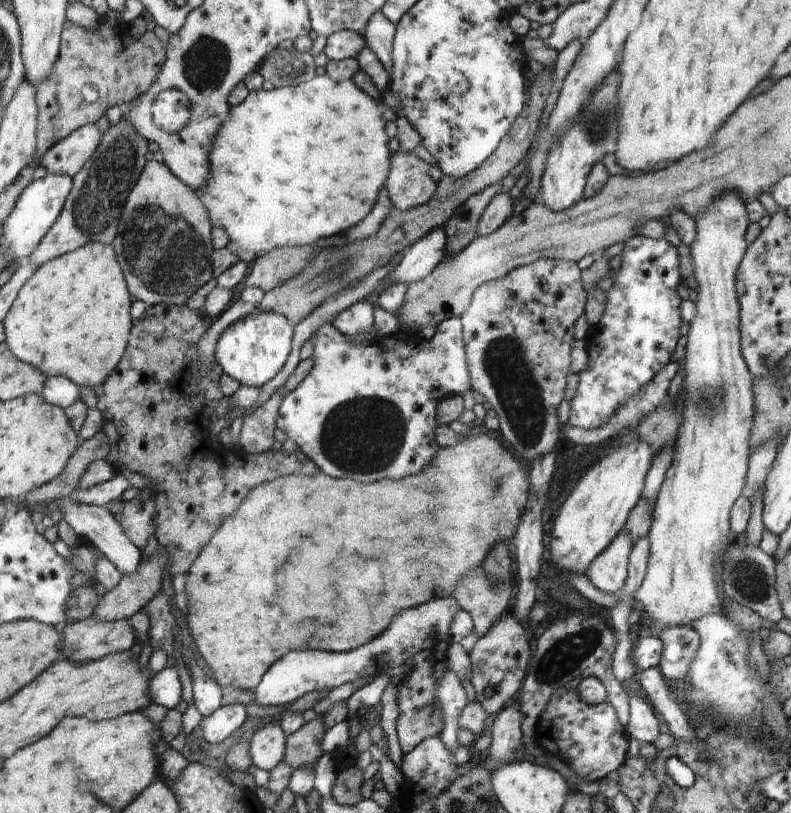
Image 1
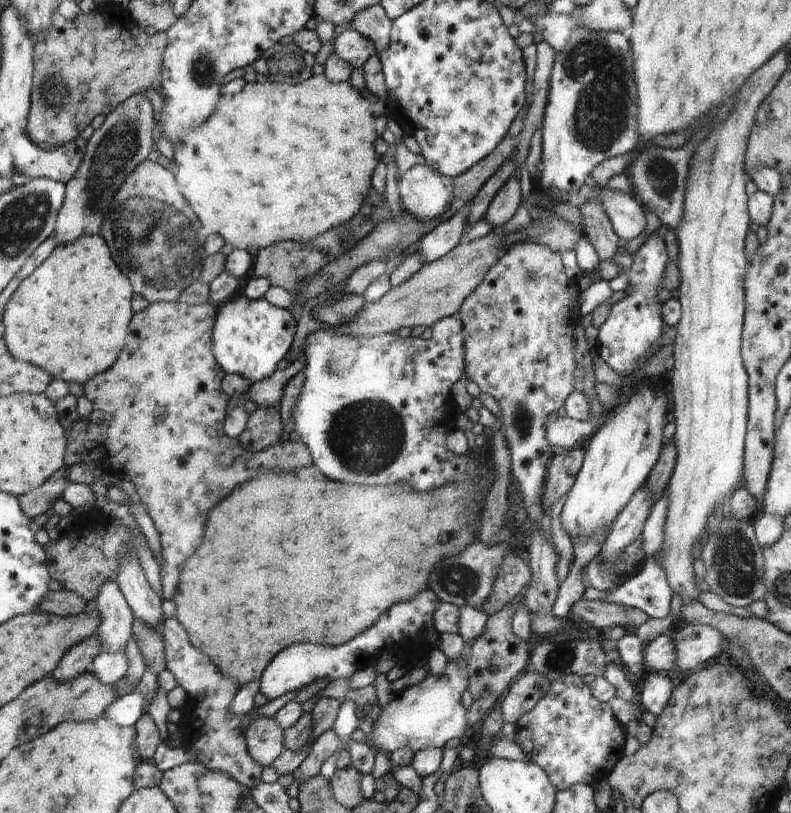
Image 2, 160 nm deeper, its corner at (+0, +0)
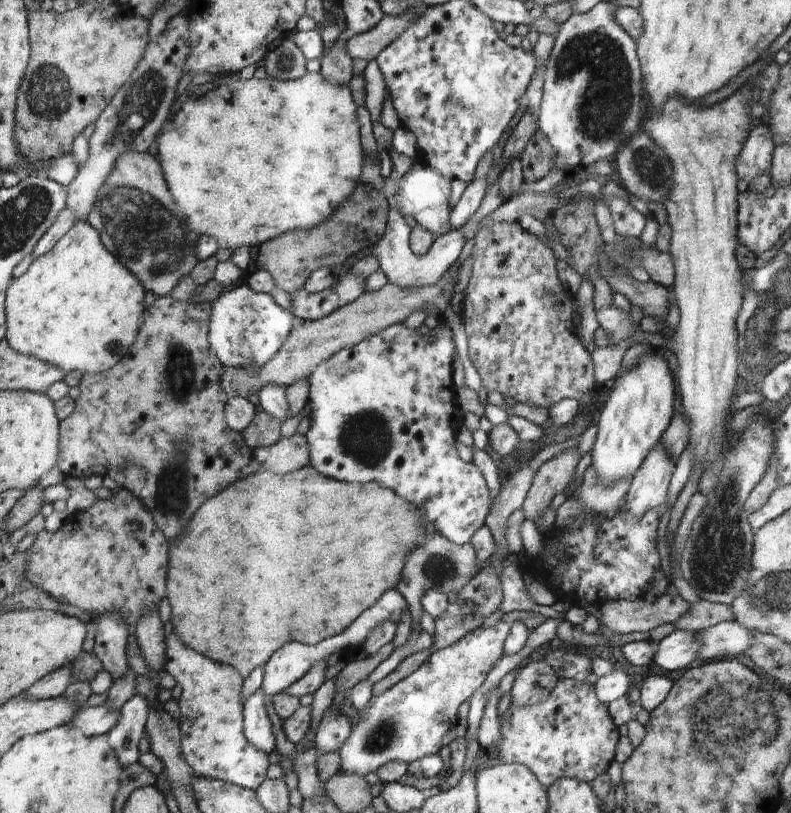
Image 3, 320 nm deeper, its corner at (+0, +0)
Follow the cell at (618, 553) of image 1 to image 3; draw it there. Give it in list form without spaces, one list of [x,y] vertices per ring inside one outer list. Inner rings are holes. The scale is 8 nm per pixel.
[[[658,443],[645,460],[645,464],[633,476],[625,497],[626,512],[636,520],[656,507],[668,504],[668,484],[672,479],[675,464]]]

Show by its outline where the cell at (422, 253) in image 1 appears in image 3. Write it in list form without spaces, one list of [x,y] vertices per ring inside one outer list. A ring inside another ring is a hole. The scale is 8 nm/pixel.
[[[486,176],[473,178],[461,200],[451,208],[448,222],[452,231],[459,230],[475,214],[487,192]]]

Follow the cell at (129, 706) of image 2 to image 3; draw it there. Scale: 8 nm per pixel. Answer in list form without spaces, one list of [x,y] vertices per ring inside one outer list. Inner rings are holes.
[[[85,705],[78,712],[78,716],[72,723],[67,724],[70,730],[78,730],[86,737],[108,734],[120,718],[120,710],[114,712],[108,706],[96,706],[88,708]]]

